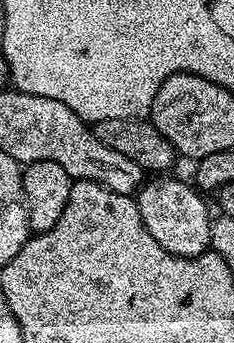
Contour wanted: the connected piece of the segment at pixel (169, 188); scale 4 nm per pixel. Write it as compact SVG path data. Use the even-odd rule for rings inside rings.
M159 174L148 179L134 197L135 205L141 210L141 222L145 222L145 230L149 230L159 245L165 246L165 250L174 256L199 256L211 248L213 213L207 209L207 204L203 201L206 199L188 181L187 184L183 180L174 180L171 174Z

